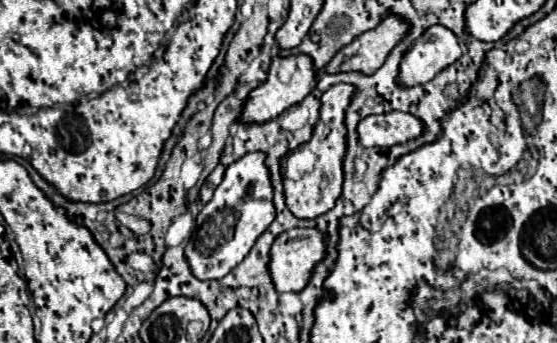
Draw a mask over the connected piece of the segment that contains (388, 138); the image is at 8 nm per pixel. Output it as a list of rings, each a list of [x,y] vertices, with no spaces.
[[[388,112],[378,116],[368,116],[358,124],[360,144],[390,148],[394,144],[406,144],[416,140],[424,132],[424,122],[414,114],[404,112]]]

